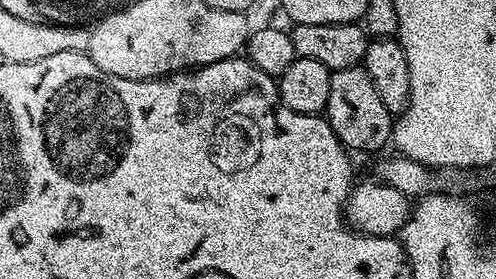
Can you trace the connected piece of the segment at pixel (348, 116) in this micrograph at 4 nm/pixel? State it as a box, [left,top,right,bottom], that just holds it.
[326,66,394,153]

